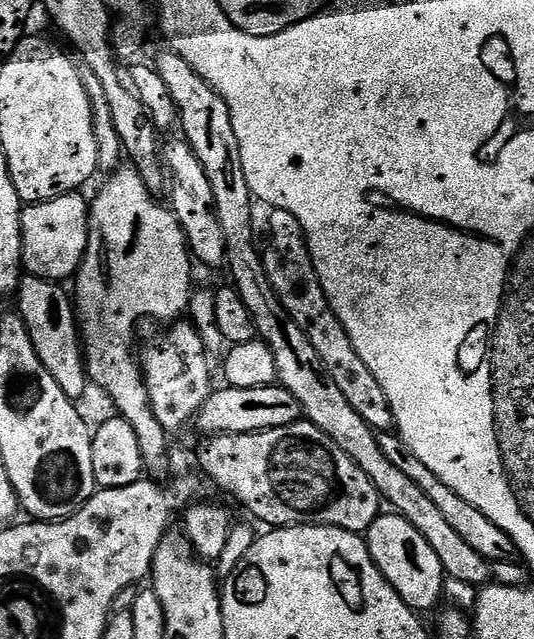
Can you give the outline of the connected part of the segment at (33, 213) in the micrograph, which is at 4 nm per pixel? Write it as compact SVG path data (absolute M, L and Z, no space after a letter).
M80 192L66 193L50 201L41 201L37 205L25 205L21 210L21 238L23 239L23 265L30 274L50 279L72 278L85 260L85 249L89 246L89 210L88 200L81 198Z

